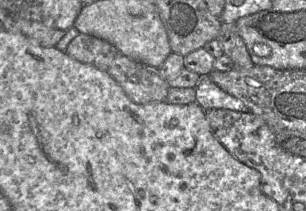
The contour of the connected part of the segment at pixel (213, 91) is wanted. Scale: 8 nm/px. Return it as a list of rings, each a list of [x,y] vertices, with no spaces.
[[[207,75],[201,76],[196,86],[196,103],[205,111],[209,109],[230,109],[249,112],[248,107],[240,99],[222,90]]]

